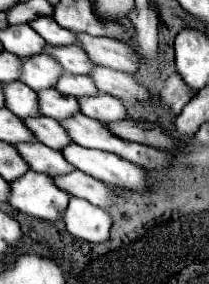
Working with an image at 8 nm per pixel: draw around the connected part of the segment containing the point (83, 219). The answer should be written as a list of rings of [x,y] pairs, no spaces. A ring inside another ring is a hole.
[[[79,197],[71,199],[67,211],[63,213],[63,221],[71,235],[91,243],[107,241],[113,225],[113,219],[105,209],[99,209]]]

